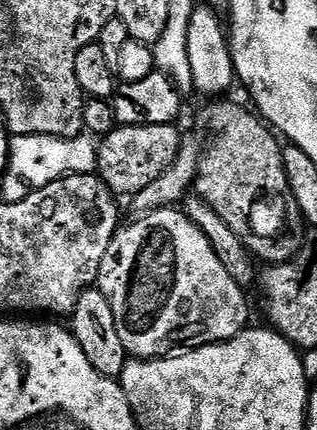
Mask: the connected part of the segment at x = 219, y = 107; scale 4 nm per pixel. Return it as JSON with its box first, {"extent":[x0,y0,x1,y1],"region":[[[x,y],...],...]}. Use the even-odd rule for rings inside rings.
{"extent":[195,101,294,265],"region":[[[224,101],[209,102],[212,104],[200,115],[201,121],[216,134],[216,140],[212,148],[209,151],[207,148],[200,156],[195,194],[234,229],[249,256],[260,258],[264,265],[279,265],[294,254],[294,247],[280,243],[288,223],[288,207],[290,211],[281,140],[269,130],[259,114],[248,112],[236,103],[220,102]]]}

